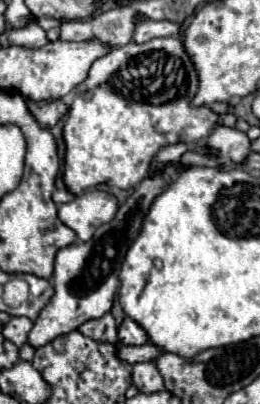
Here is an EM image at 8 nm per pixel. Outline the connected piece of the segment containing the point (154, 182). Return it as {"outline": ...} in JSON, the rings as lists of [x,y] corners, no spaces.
{"outline":[[[167,167],[165,171],[159,171],[151,179],[149,177],[143,179],[139,183],[139,187],[127,197],[127,201],[119,207],[113,221],[101,225],[91,241],[69,245],[57,253],[55,273],[53,273],[53,291],[55,293],[53,293],[51,301],[47,303],[47,307],[39,313],[35,325],[29,333],[27,345],[31,345],[33,349],[43,347],[43,345],[51,343],[53,339],[57,339],[57,335],[67,335],[67,333],[79,329],[83,323],[87,323],[91,319],[99,319],[111,311],[113,297],[121,285],[119,271],[121,271],[125,253],[127,253],[129,245],[133,243],[133,237],[137,237],[137,229],[141,229],[141,221],[143,221],[145,213],[149,211],[153,197],[157,197],[157,193],[161,193],[161,189],[165,189],[169,175],[173,175],[173,173],[177,173],[177,169]]]}

